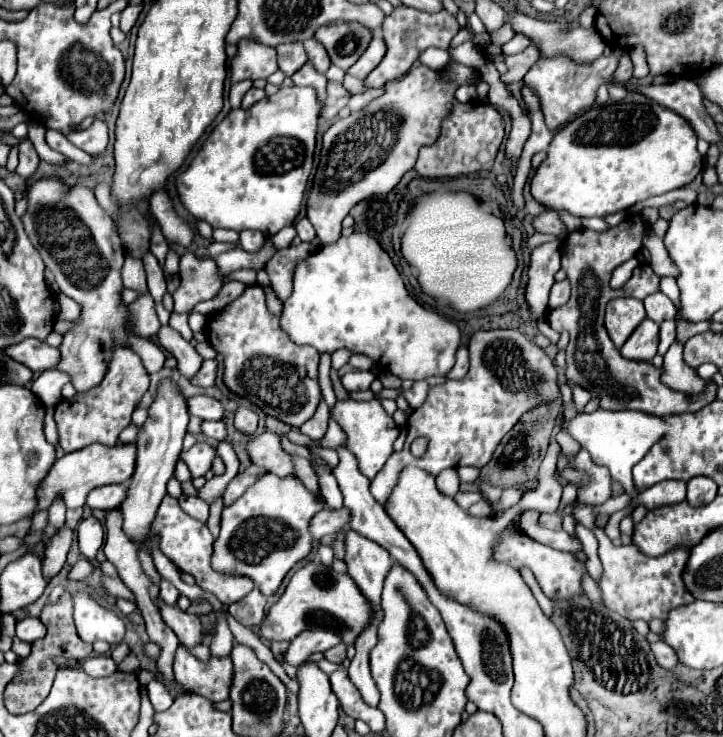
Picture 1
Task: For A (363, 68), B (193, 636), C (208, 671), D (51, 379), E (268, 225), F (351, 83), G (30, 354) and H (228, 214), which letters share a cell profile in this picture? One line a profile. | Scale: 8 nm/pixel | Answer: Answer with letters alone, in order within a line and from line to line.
A
B
C
D
E H
F
G

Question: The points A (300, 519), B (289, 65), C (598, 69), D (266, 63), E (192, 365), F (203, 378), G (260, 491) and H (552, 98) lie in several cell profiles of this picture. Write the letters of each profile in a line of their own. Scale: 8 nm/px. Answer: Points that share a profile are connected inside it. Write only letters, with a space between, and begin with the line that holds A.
A G
B
C H
D
E
F

